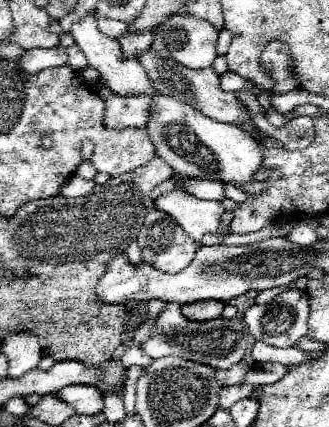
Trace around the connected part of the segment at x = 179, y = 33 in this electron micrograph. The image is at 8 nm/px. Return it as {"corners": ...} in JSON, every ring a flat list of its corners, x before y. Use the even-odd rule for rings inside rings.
{"corners":[[171,16,157,28,151,48,157,50,161,56,173,58,187,68,209,68,217,56,217,34,219,30,213,28,213,24,209,24,207,20,197,20,195,16]]}

